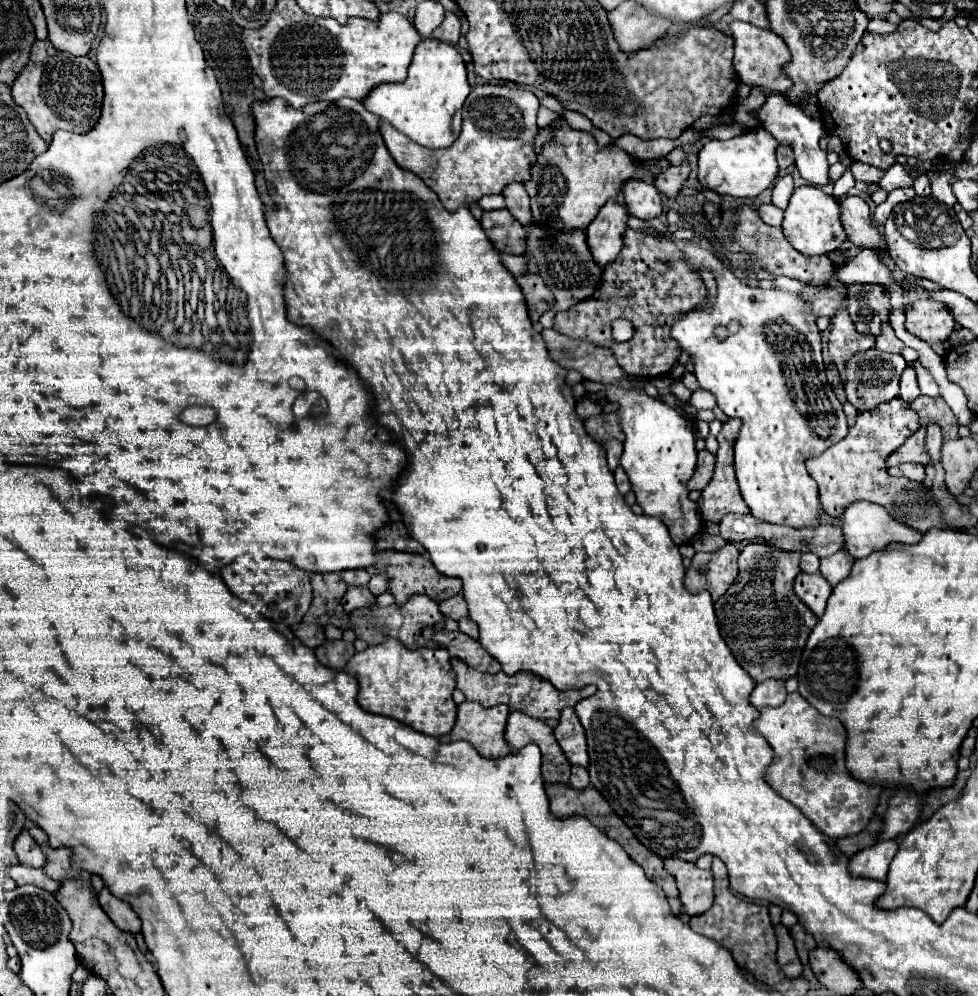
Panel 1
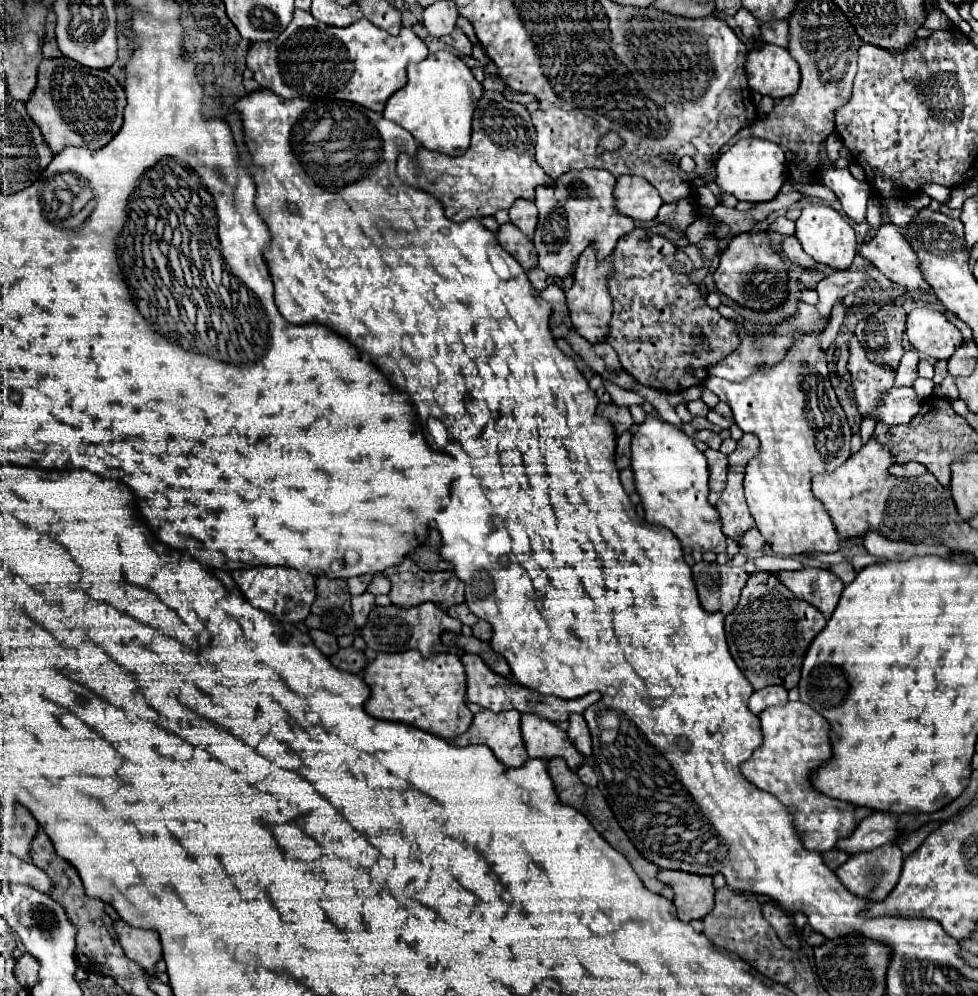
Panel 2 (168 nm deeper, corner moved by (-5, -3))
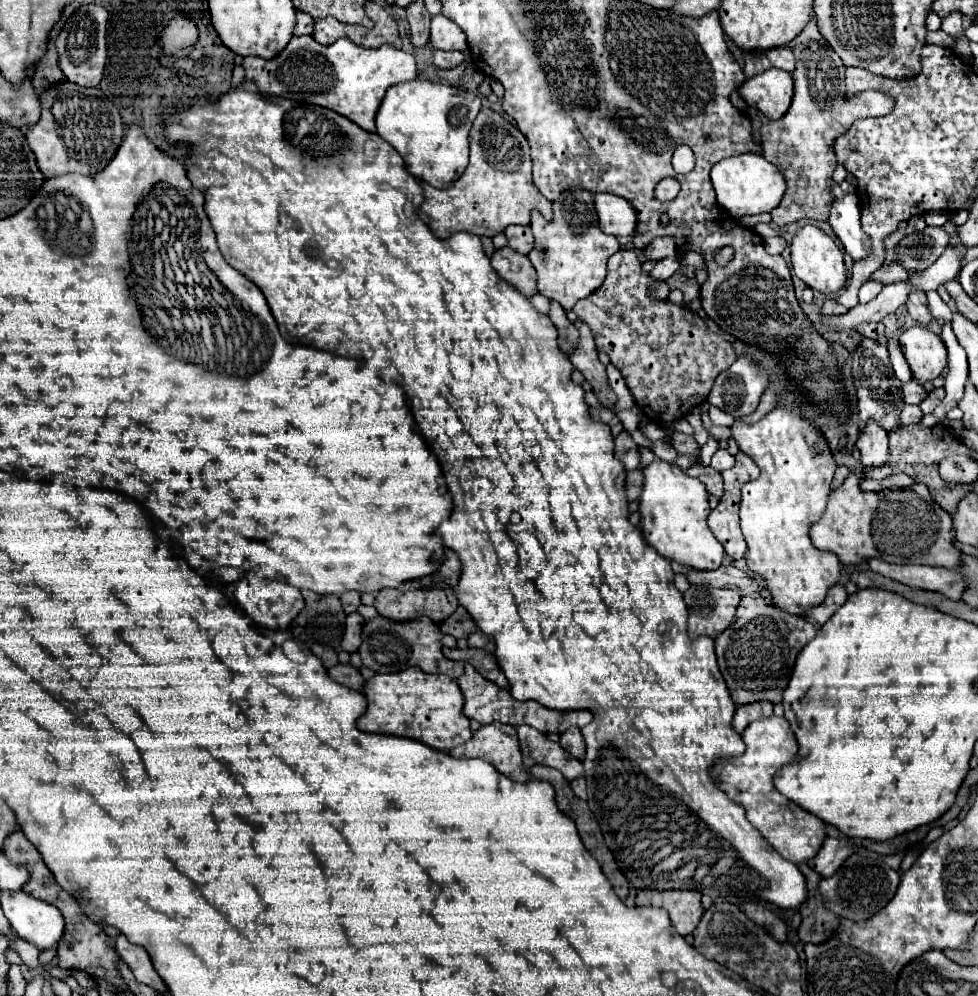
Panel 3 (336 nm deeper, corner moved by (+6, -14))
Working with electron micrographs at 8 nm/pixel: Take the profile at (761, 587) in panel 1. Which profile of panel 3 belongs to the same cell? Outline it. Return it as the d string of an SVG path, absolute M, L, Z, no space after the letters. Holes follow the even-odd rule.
M760 594L742 596L734 622L716 638L718 666L728 684L732 700L736 704L750 704L750 702L760 702L760 700L768 700L772 704L782 702L782 692L788 686L796 656L814 636L816 636L816 626L812 622L808 622L806 618L788 614L788 612L776 608L774 604L768 604Z

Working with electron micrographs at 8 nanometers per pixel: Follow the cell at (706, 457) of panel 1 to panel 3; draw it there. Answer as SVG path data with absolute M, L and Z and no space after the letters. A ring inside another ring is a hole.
M694 464L694 466L690 466L690 468L686 470L686 474L698 478L698 480L706 486L708 494L712 494L712 496L716 496L716 498L722 496L722 492L724 492L724 490L722 490L722 476L720 476L718 470L712 470L712 466Z

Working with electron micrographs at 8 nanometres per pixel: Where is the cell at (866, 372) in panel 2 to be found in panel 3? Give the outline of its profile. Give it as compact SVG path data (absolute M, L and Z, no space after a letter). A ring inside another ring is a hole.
M868 420L860 432L856 446L862 454L864 466L882 466L888 460L888 434L878 420Z

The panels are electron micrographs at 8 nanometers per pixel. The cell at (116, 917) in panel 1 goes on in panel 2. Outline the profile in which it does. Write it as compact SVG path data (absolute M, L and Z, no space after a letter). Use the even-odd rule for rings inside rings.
M115 921L115 931L127 957L139 963L143 969L151 969L157 965L157 961L161 961L161 943L157 931L137 929L125 921Z

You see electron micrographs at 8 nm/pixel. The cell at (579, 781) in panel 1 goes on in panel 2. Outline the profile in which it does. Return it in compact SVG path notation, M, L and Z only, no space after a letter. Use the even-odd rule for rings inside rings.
M581 765L579 771L577 771L577 775L579 775L579 779L585 785L589 785L589 787L595 787L597 785L597 775L595 775L595 771L589 765Z

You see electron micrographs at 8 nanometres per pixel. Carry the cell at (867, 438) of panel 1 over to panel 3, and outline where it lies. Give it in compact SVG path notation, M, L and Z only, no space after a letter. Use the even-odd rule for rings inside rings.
M854 470L848 474L842 486L830 492L824 514L820 516L820 520L816 520L810 526L810 540L818 550L838 554L842 564L858 564L868 558L880 558L894 564L930 564L930 566L946 566L946 568L960 566L962 552L954 546L950 514L932 500L924 484L922 484L922 498L898 498L896 494L864 492L860 490L860 482L862 476L858 470Z

